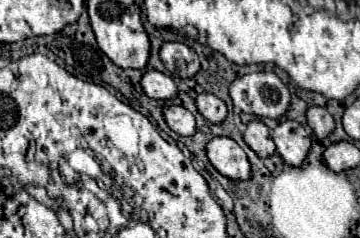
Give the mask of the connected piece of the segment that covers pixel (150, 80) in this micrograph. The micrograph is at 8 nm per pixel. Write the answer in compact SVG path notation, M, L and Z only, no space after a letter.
M146 71L142 77L142 89L148 97L160 101L174 99L178 93L174 79L168 73L160 73L160 71Z

